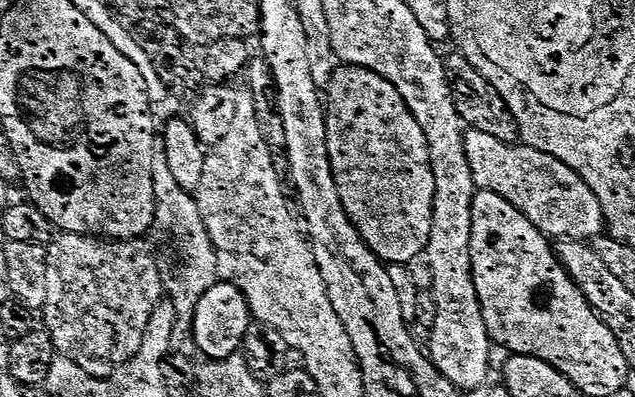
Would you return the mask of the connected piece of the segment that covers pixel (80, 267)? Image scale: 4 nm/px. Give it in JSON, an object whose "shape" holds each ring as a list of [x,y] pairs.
{"shape":[[[58,232],[54,236],[53,242],[47,246],[47,303],[43,310],[43,316],[45,316],[43,327],[51,335],[58,354],[73,360],[76,366],[83,367],[83,371],[87,371],[87,375],[102,379],[110,377],[112,373],[119,372],[143,347],[143,335],[147,331],[147,323],[151,323],[151,311],[155,311],[155,307],[163,299],[159,257],[154,246],[152,244],[149,246],[147,242],[148,240],[145,239],[106,239],[83,233]]]}

